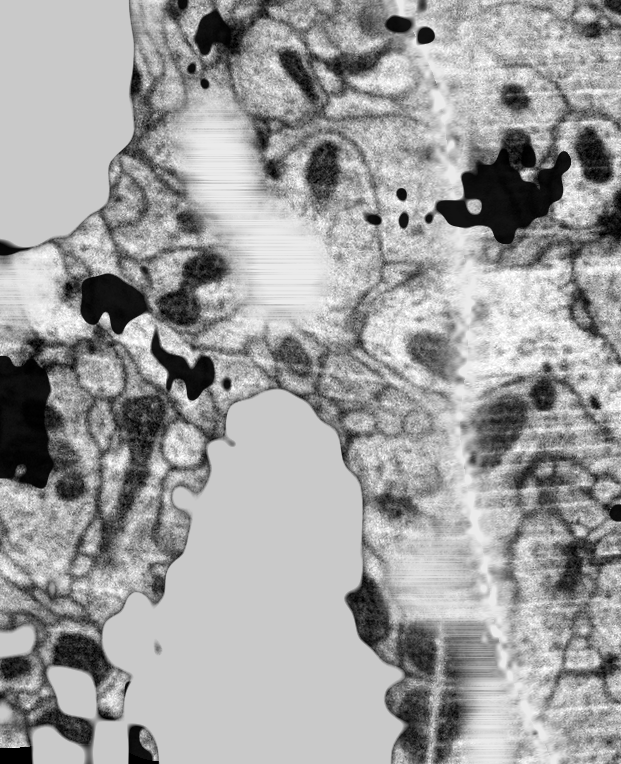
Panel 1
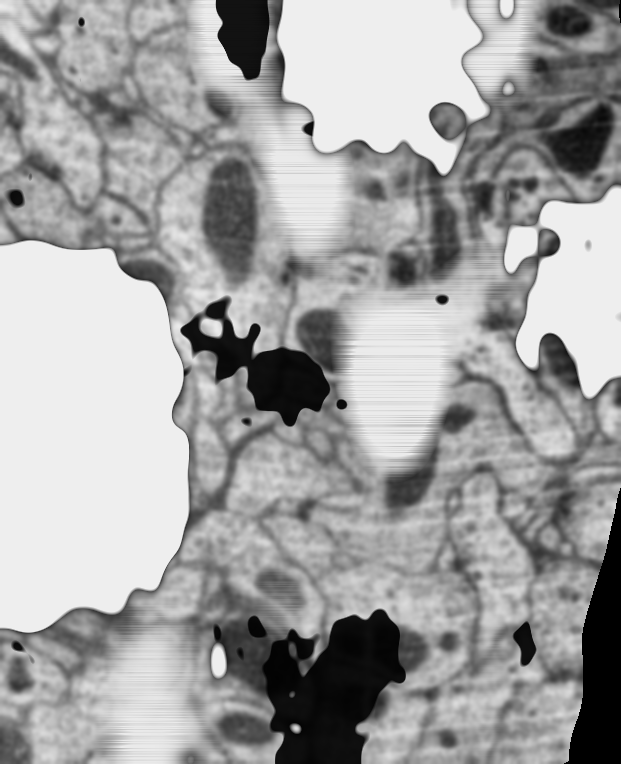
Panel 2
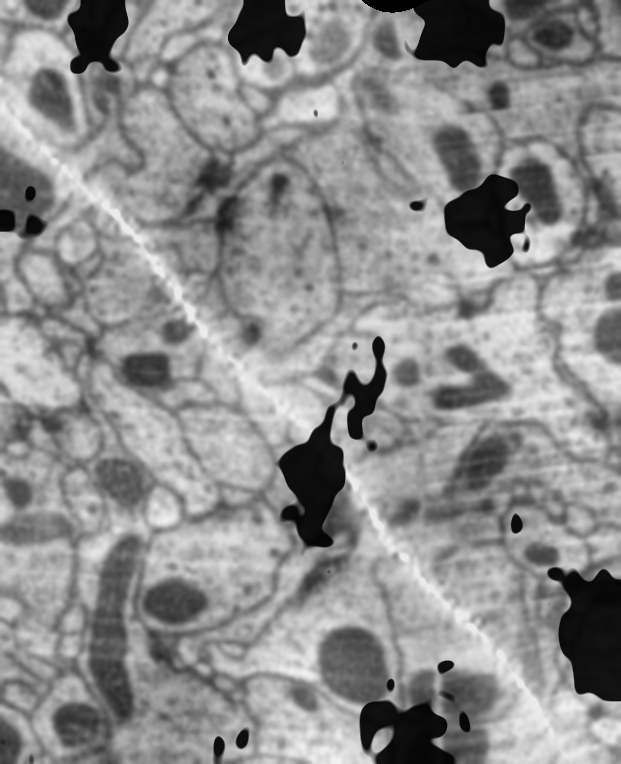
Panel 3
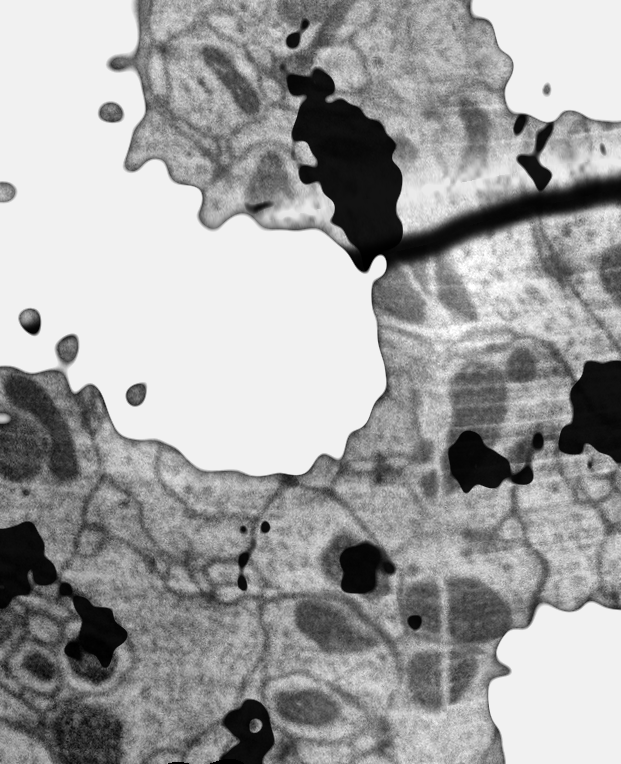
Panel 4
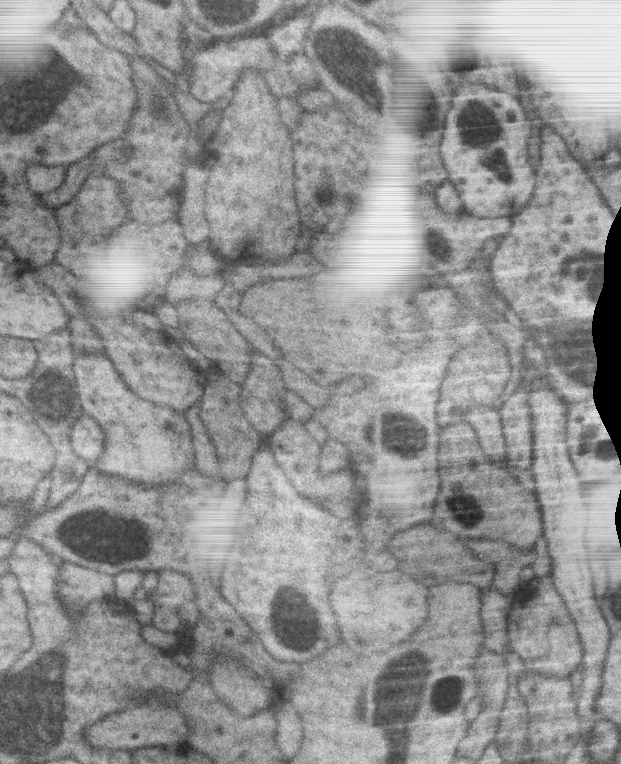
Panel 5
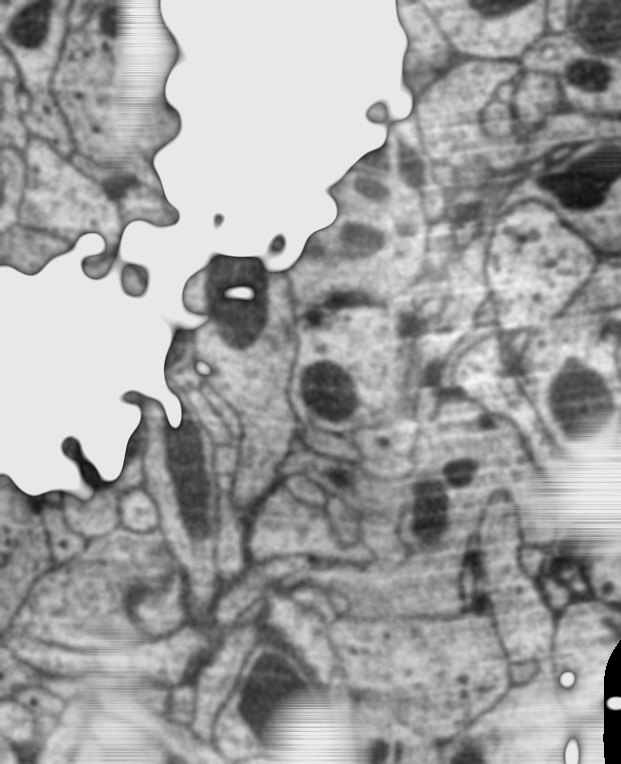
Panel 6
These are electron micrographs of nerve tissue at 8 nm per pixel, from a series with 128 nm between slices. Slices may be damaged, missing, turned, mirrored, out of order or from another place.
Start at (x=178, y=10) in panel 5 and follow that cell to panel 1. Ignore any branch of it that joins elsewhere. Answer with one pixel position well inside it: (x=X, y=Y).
(x=271, y=65)

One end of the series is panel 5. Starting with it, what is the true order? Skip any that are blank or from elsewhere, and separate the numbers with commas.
5, 3, 1, 4, 2, 6

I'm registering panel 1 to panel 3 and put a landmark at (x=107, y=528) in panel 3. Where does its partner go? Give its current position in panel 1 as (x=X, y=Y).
(x=120, y=460)

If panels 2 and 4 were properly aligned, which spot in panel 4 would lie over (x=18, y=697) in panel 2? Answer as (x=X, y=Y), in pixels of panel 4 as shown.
(x=96, y=686)

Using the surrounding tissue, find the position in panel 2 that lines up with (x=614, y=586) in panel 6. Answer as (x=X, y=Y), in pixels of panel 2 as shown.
(x=595, y=544)

